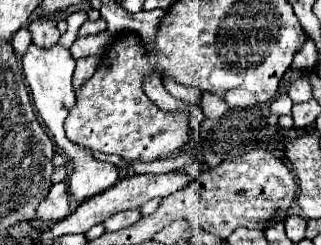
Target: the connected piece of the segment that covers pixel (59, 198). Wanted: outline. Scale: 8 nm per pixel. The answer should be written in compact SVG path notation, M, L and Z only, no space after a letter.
M55 183L47 197L39 203L37 209L37 217L41 221L49 221L49 223L57 223L63 217L67 217L71 213L69 209L69 193L67 193L67 185L65 183Z

